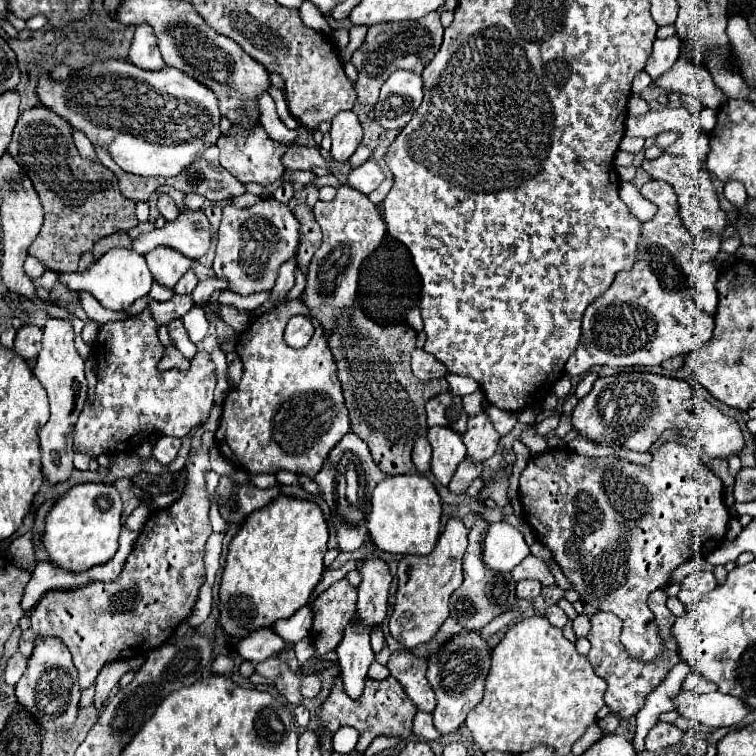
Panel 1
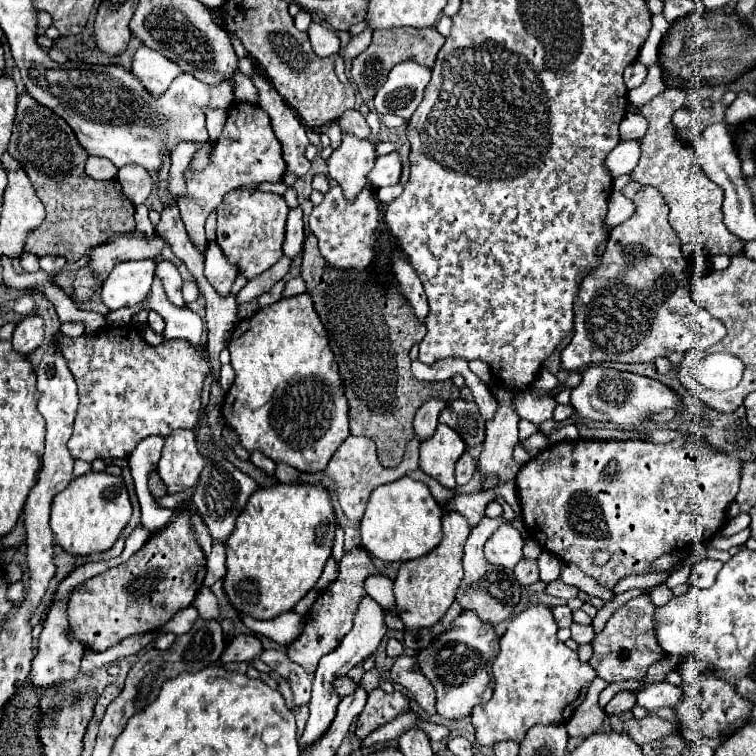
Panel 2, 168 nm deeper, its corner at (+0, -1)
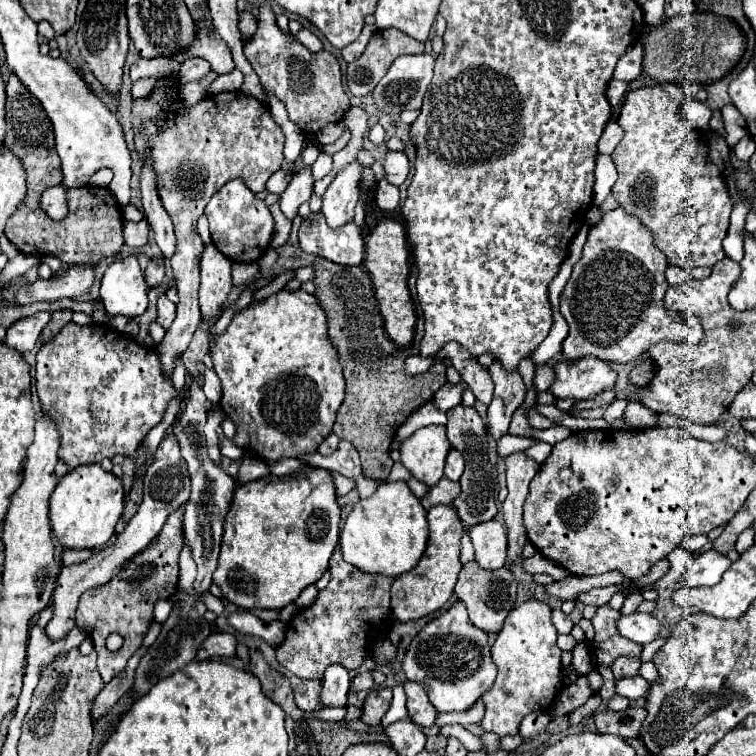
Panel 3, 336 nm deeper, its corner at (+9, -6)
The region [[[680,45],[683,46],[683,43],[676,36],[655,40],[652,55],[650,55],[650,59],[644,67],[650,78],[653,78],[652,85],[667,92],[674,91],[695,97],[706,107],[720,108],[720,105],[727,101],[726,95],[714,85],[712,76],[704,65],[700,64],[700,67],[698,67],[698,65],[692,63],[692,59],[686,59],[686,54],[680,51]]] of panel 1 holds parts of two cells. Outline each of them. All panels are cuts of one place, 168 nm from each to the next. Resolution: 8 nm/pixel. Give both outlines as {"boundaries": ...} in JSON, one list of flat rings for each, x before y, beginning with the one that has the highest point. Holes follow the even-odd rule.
{"boundaries":[[[676,36,655,40,652,55,644,67,650,78,660,77,676,64,678,58,683,55,683,51,680,51,680,45,683,46,683,43]],[[683,54,668,72,653,78,652,85,667,92,687,94,701,101,706,107,720,108,727,101,726,95,714,85,710,72,704,65,694,65]]]}

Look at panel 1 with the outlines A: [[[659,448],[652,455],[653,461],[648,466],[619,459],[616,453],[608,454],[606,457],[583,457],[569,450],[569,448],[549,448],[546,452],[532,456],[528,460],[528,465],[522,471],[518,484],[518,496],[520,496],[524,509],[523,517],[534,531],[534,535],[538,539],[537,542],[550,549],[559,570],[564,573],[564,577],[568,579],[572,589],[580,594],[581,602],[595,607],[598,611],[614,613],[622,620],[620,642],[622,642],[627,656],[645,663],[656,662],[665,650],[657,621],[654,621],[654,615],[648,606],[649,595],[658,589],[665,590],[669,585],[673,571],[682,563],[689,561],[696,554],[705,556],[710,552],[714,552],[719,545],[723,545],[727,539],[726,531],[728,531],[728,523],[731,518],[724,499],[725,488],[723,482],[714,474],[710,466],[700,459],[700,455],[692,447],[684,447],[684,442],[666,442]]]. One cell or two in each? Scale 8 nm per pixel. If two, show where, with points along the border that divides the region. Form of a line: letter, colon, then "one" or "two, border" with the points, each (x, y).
A: one

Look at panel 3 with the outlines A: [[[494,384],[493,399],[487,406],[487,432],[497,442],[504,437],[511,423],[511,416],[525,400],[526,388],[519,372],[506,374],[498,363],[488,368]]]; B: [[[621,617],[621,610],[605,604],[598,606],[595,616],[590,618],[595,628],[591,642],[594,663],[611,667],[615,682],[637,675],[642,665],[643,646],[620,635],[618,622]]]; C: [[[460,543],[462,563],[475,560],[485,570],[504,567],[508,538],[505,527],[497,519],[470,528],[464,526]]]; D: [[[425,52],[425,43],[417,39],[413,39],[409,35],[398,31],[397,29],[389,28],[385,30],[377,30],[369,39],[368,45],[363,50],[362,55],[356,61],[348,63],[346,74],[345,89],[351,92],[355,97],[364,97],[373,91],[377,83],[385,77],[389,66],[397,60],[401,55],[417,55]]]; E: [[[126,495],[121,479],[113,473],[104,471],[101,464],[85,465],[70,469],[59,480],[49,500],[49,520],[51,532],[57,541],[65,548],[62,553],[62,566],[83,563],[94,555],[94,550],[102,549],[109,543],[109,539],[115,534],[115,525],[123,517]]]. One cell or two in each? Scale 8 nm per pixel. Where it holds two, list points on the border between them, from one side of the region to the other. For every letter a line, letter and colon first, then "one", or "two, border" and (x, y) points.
A: one
B: two, border (639, 658), (619, 657), (612, 666)
C: two, border (469, 528), (468, 533), (474, 559)
D: one
E: two, border (65, 548), (79, 549), (93, 550)

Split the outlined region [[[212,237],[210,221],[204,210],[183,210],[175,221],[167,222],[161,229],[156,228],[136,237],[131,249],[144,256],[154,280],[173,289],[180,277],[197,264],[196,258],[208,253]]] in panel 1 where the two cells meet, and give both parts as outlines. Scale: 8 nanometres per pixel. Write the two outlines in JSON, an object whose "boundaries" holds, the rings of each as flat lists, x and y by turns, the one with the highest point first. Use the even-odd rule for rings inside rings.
{"boundaries":[[[183,210,177,219,167,222,161,229,153,229,136,237,133,251,139,255,164,245,191,259,201,258,208,253,212,241,212,228,204,210]],[[158,245,158,248,151,249,143,256,154,280,172,289,180,277,186,271,192,270,195,263,197,264,196,259,183,256,182,253,166,248,164,245]]]}

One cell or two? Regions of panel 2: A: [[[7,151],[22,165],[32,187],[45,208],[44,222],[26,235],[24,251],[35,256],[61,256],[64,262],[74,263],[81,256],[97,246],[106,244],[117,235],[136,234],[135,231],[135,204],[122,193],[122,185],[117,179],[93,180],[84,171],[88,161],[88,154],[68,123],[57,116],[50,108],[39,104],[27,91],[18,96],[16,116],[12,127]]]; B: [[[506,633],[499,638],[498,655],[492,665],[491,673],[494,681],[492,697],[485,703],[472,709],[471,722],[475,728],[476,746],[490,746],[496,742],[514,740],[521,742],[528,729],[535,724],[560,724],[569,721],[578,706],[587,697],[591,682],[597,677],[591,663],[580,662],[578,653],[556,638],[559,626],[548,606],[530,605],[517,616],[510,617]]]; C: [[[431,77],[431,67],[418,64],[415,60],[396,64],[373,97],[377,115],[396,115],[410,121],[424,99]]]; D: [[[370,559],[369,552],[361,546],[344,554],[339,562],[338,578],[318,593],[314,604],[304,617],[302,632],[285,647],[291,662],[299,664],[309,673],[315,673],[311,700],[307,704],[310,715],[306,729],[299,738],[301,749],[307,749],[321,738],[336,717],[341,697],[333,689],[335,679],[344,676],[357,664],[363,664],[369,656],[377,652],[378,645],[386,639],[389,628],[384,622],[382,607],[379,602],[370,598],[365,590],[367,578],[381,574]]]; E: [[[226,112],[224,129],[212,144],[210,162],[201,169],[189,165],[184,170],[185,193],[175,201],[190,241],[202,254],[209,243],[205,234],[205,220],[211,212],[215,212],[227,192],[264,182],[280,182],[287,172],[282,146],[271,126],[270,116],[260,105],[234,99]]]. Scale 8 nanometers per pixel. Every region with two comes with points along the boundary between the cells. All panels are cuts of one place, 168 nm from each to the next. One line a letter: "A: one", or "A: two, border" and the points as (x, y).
A: one
B: one
C: one
D: two, border (367, 595), (358, 602), (352, 627), (334, 649), (318, 661), (315, 672)
E: one

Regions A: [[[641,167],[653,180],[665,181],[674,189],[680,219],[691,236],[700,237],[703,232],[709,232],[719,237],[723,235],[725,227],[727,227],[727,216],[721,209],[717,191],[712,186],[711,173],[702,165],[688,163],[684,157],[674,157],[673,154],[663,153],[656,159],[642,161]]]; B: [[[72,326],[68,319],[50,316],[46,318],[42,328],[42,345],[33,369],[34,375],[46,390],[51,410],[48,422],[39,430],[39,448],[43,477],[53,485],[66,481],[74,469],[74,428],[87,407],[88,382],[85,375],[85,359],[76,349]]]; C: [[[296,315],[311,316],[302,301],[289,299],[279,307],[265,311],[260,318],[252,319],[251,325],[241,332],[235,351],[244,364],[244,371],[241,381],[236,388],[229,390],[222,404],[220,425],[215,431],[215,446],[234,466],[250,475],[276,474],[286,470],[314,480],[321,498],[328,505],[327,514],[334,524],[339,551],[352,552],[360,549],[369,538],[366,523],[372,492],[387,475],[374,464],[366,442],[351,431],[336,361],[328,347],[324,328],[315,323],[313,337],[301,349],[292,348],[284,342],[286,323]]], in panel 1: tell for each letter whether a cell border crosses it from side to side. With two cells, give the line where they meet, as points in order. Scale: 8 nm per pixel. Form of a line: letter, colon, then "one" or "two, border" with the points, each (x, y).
A: one
B: one
C: two, border (350, 429), (325, 456), (319, 470), (313, 477), (314, 479)

